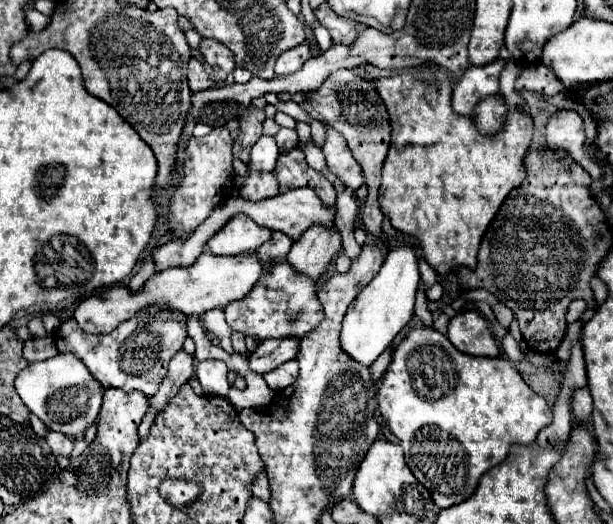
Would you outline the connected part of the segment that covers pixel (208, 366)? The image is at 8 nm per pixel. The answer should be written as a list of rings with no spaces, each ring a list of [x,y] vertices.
[[[205,360],[195,370],[203,392],[211,396],[227,396],[227,390],[231,388],[227,382],[227,366],[221,360]]]

